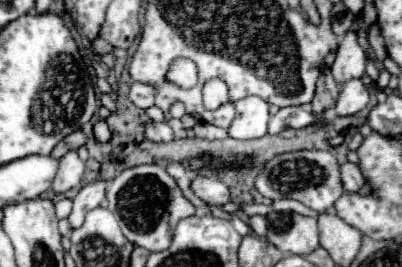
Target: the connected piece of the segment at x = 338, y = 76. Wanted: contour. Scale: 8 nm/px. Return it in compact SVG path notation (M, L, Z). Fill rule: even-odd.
M348 31L336 51L336 59L330 67L334 79L342 85L350 79L360 79L364 75L366 59L364 59L364 49L358 43L356 31Z

